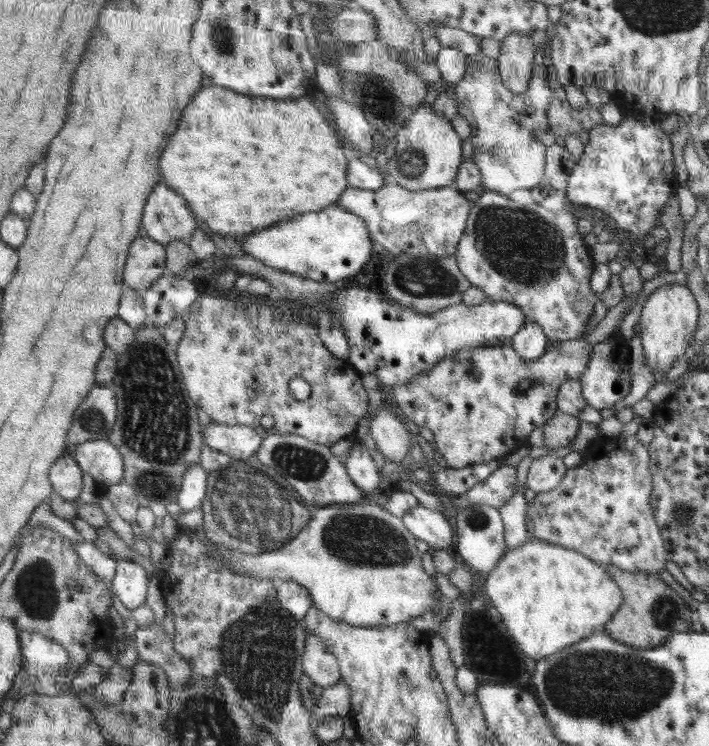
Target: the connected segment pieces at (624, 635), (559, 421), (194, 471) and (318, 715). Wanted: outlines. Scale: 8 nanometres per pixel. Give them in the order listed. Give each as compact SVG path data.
M615 565L604 566L609 575L621 587L624 603L608 623L600 629L618 641L638 649L652 649L660 646L669 636L678 632L690 631L692 612L682 602L675 590L660 577L650 572L630 572L620 570Z
M559 412L541 427L544 445L551 450L570 447L576 439L580 423L581 420L578 417Z
M198 464L185 472L181 492L177 496L177 504L183 511L200 509L200 504L203 504L207 493L206 472Z
M338 680L334 686L324 688L318 708L315 710L315 718L318 724L322 720L332 716L342 716L350 712L350 688L346 686L344 680Z

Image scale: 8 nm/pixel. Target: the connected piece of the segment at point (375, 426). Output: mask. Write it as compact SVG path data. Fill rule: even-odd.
M384 403L375 410L374 417L370 419L369 435L372 436L376 447L388 461L400 463L409 459L410 434L404 424L386 410Z

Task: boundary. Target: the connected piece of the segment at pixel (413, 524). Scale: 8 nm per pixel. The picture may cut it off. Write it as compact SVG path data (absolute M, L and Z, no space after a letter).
M419 504L401 518L423 547L446 550L452 545L452 526L443 514Z

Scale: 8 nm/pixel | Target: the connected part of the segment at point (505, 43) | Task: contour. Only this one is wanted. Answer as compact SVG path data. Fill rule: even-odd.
M515 33L502 40L498 62L501 64L501 75L510 92L522 94L529 90L534 70L533 38Z

